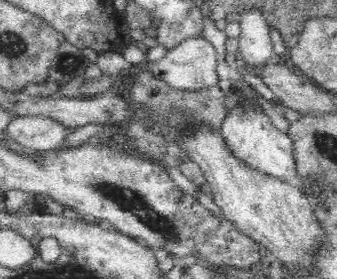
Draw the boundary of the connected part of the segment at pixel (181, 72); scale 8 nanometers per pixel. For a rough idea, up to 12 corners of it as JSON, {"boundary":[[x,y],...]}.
{"boundary":[[188,38],[145,71],[173,88],[217,84],[215,47]]}

